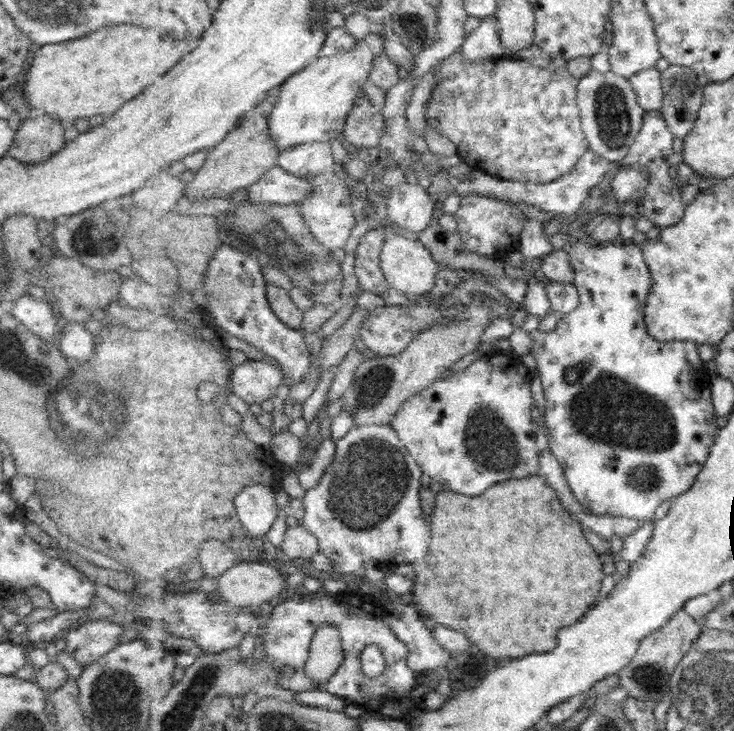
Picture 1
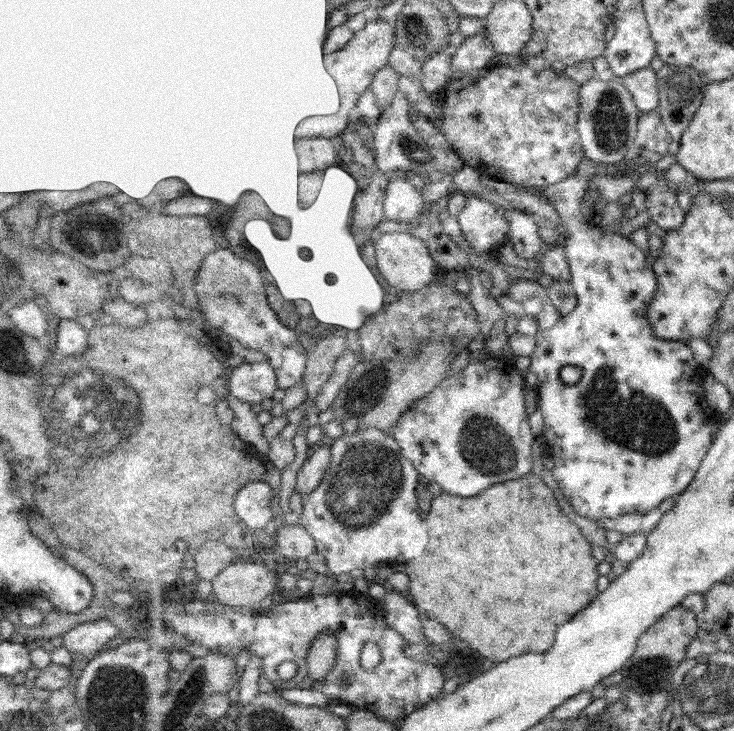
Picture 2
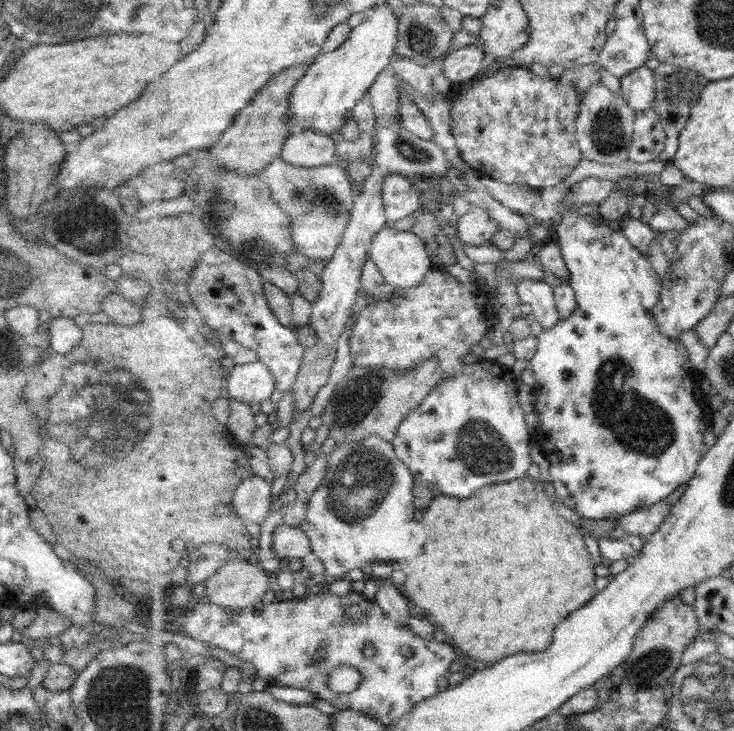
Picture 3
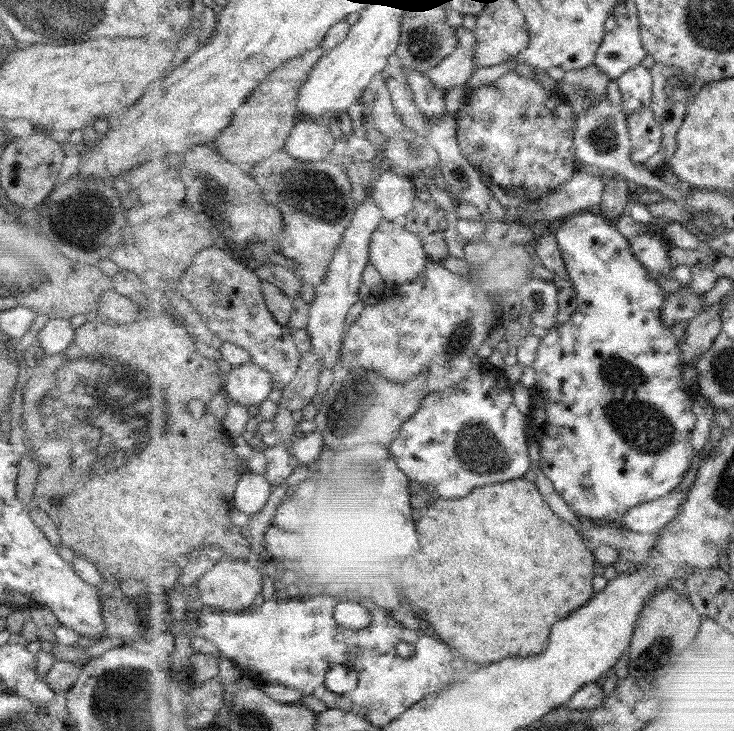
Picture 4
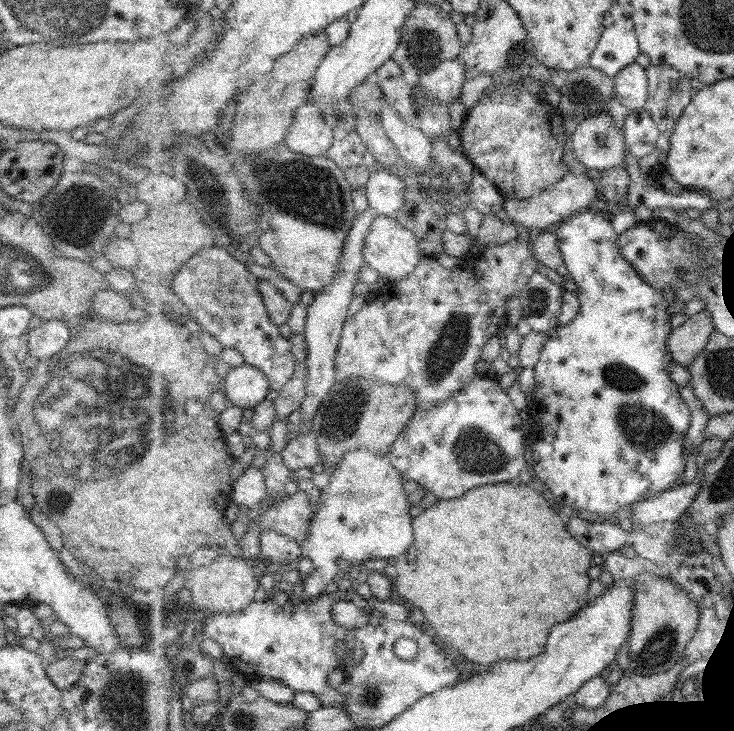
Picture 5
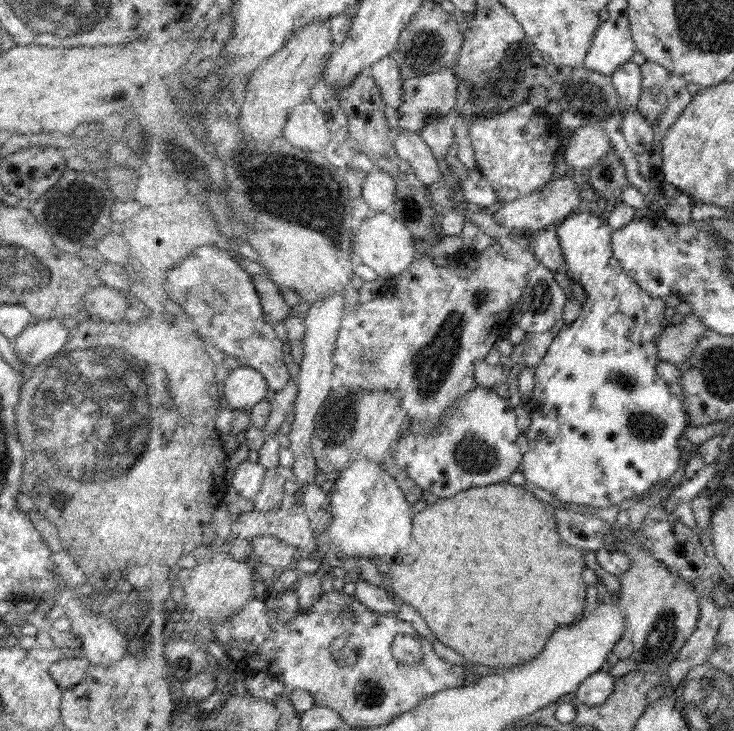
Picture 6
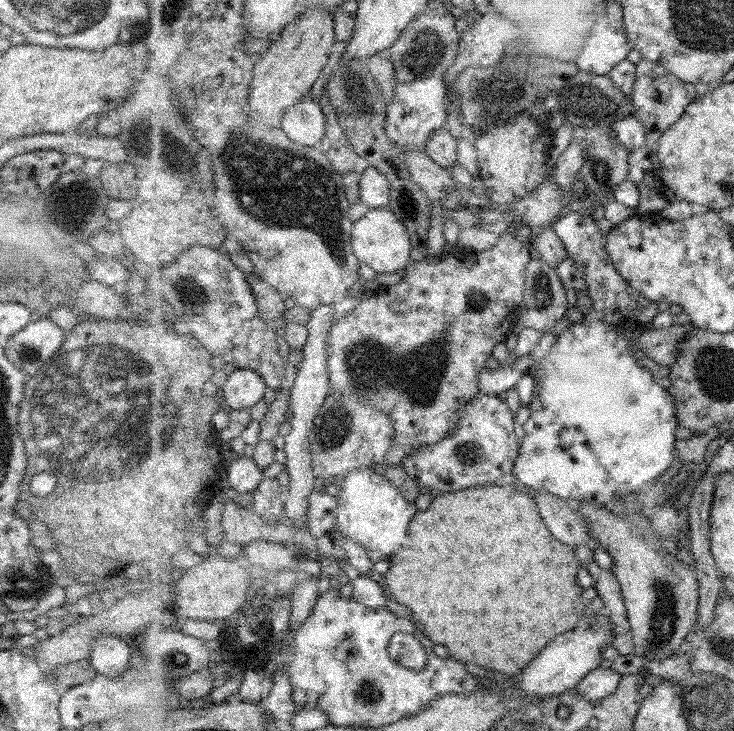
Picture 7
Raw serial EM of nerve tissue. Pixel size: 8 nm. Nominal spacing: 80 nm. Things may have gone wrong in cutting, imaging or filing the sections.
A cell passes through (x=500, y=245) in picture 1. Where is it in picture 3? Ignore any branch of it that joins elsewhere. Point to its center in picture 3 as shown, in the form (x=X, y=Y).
(x=476, y=227)

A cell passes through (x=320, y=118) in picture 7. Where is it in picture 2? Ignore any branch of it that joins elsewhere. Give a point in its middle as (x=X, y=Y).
(x=307, y=155)

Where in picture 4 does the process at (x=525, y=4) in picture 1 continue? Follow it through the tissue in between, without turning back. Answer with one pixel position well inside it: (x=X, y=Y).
(x=503, y=33)

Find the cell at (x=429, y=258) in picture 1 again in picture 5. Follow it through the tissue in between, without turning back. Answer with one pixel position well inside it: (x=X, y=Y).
(x=396, y=253)

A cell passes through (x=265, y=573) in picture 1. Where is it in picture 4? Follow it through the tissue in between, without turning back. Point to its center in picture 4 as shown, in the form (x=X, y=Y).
(x=232, y=586)

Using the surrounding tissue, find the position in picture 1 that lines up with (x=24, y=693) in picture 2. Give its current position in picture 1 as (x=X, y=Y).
(x=24, y=693)

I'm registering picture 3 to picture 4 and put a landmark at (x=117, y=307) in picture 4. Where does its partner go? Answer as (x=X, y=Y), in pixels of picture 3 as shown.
(x=117, y=307)

